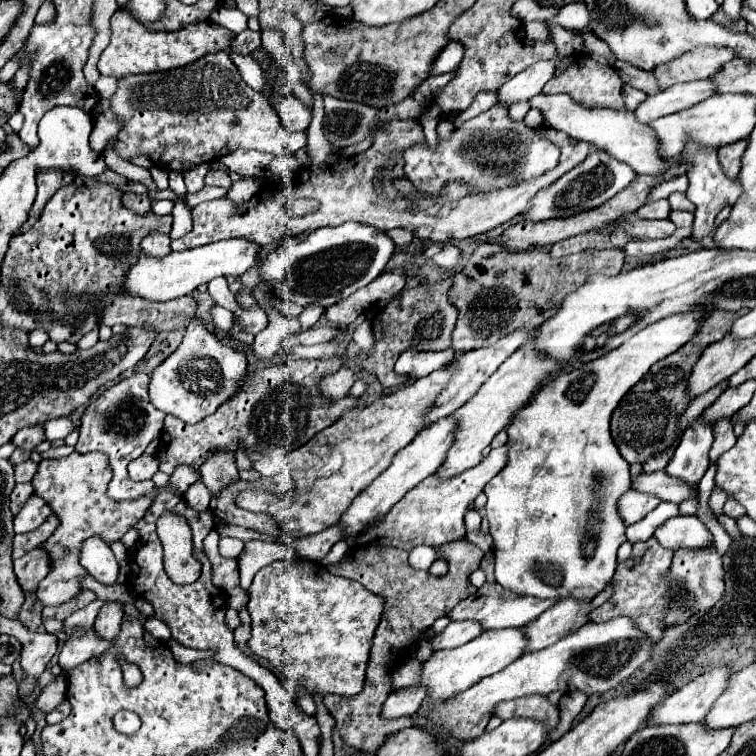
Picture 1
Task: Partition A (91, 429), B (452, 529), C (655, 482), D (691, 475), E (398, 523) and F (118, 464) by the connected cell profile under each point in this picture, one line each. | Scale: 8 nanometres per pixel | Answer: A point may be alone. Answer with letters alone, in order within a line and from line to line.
A F
B E
C
D

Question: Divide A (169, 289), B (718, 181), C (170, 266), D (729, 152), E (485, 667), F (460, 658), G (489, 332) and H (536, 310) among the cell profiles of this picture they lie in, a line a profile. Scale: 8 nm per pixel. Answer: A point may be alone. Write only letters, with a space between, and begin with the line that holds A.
A C
B
D
E F
G H

